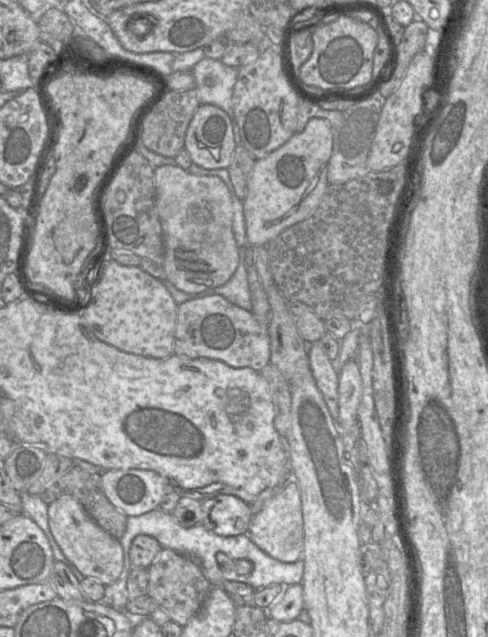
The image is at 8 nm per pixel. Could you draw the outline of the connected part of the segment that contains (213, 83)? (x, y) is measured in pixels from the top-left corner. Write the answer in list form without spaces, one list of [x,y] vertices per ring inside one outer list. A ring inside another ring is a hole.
[[[204,57],[191,72],[199,103],[215,105],[234,119],[232,97],[238,69],[225,65],[221,60]]]

